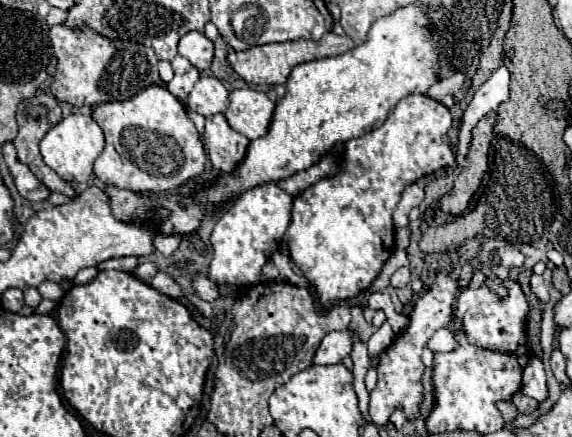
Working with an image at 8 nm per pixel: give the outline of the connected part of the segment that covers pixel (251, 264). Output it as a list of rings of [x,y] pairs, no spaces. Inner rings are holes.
[[[275,183],[257,185],[245,193],[241,193],[235,205],[219,219],[213,229],[211,245],[215,247],[215,257],[211,261],[209,277],[215,283],[231,283],[231,285],[257,285],[261,267],[267,263],[269,255],[279,247],[283,233],[291,223],[291,203],[293,197],[287,197],[283,189],[275,187]]]

